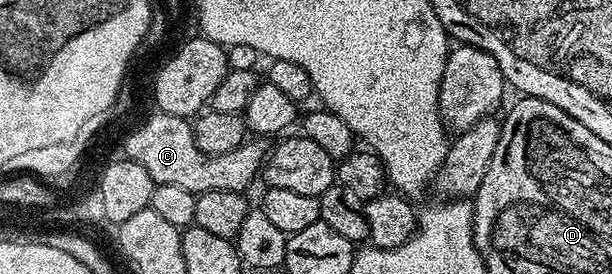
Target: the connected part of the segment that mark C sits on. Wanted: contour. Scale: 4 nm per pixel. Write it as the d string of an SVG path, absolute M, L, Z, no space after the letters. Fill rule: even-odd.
M155 113L133 128L132 140L122 147L123 154L132 159L157 183L178 185L182 189L194 192L202 191L238 191L247 192L262 171L266 158L266 147L263 142L246 141L238 149L221 155L207 155L198 149L194 141L192 123L177 115Z

